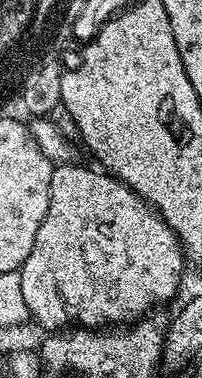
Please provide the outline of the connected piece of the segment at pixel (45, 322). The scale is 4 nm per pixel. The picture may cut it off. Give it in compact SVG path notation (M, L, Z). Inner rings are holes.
M78 164L53 167L48 213L38 226L30 258L18 269L28 314L44 330L67 329L68 320L89 330L131 326L153 311L152 304L164 303L179 290L186 265L184 249L174 230L138 193L103 170L79 168Z

